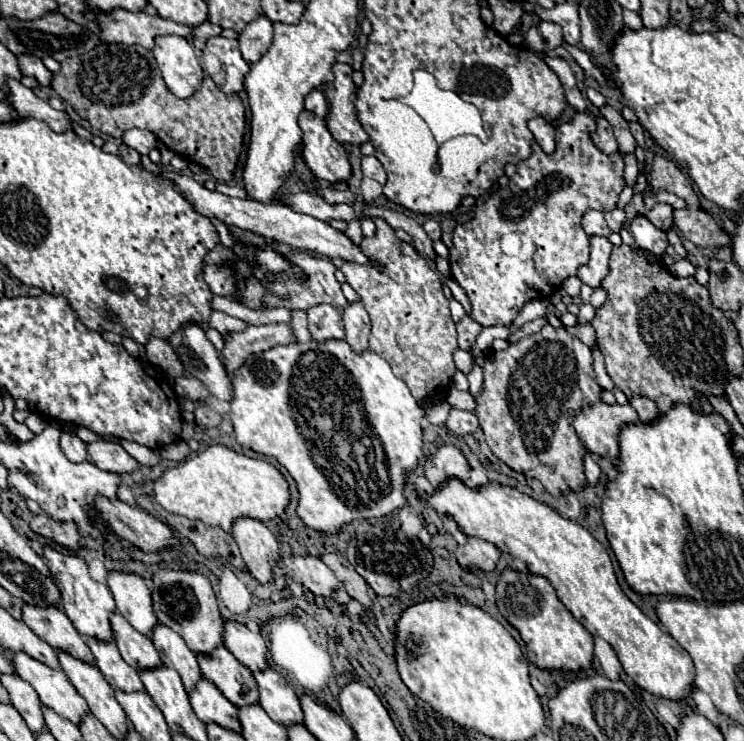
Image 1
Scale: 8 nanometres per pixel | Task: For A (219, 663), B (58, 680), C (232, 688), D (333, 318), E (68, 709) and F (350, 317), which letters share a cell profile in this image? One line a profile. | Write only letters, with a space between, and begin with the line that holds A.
A C
B E
D
F

